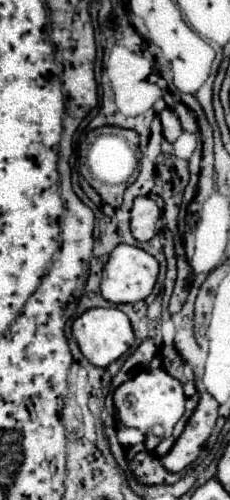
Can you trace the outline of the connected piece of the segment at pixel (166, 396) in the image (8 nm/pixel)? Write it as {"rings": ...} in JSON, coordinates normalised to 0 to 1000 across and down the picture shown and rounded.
{"rings":[[[709,736],[630,740],[578,760],[526,768],[491,788],[500,816],[517,824],[517,840],[535,852],[596,856],[630,868],[630,896],[665,904],[717,876],[752,868],[752,852],[804,824],[804,788],[796,768],[735,752]]]}

